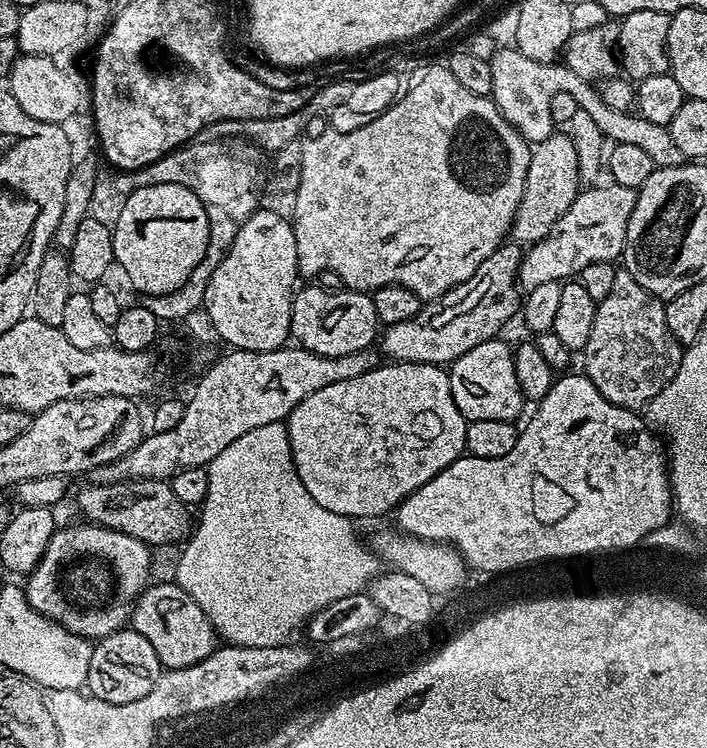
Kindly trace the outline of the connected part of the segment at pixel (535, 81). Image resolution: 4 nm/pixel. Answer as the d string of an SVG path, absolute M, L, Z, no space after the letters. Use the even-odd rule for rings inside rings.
M514 46L499 47L490 61L490 78L494 78L494 86L490 99L496 103L496 108L522 134L529 145L536 145L543 139L550 138L554 132L554 125L550 118L550 102L554 94L562 94L562 88L556 88L553 74L561 65L556 62L534 62L534 58L527 58Z

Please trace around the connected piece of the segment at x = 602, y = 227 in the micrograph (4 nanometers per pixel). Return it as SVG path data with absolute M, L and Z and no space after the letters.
M600 182L585 187L556 222L544 240L531 245L520 262L518 284L525 293L541 282L564 282L579 277L590 262L619 261L624 254L624 231L634 210L637 189Z

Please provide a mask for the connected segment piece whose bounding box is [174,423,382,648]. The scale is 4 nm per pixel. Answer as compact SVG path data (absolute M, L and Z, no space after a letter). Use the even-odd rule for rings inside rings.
M283 423L267 424L258 426L250 430L250 434L242 434L242 438L234 438L218 458L214 458L206 465L208 470L208 493L202 505L204 517L197 519L194 524L194 531L189 535L186 543L179 549L180 557L176 560L175 583L180 585L194 602L202 608L206 618L216 629L217 637L221 641L237 648L273 648L282 646L280 640L284 640L292 628L304 616L308 615L313 608L319 608L320 605L329 605L330 602L338 602L338 598L346 598L355 592L362 592L367 589L368 585L380 575L382 571L382 561L375 552L364 548L356 541L356 536L352 533L353 521L347 516L334 514L334 510L326 510L306 494L306 486L302 486L302 478L298 478L298 470L294 466L294 458L290 450L290 438L288 429Z

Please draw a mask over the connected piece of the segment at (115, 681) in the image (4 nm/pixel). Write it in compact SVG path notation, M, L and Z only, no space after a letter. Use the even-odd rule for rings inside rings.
M125 626L119 632L103 636L92 644L86 688L91 696L102 702L138 702L138 698L146 698L146 694L154 690L161 675L160 659L158 654L154 654L154 646L131 626Z

